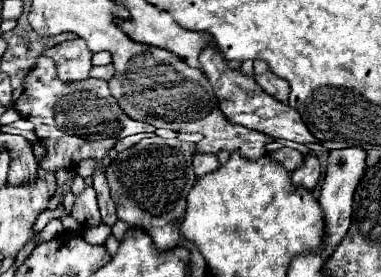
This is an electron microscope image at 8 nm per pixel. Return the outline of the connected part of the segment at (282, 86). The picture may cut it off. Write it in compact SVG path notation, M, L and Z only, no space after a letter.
M265 72L265 74L255 76L255 82L257 82L269 96L273 96L273 98L277 98L277 100L281 100L281 102L287 102L289 84L287 84L283 78L275 76L273 72Z

